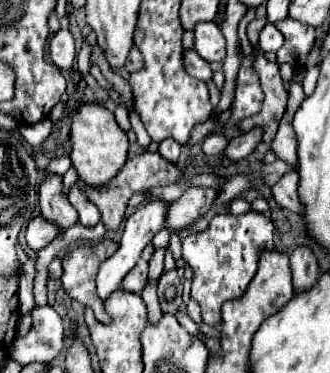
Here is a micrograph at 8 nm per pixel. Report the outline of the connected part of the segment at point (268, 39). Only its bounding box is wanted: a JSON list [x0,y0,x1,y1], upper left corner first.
[259,23,283,51]

